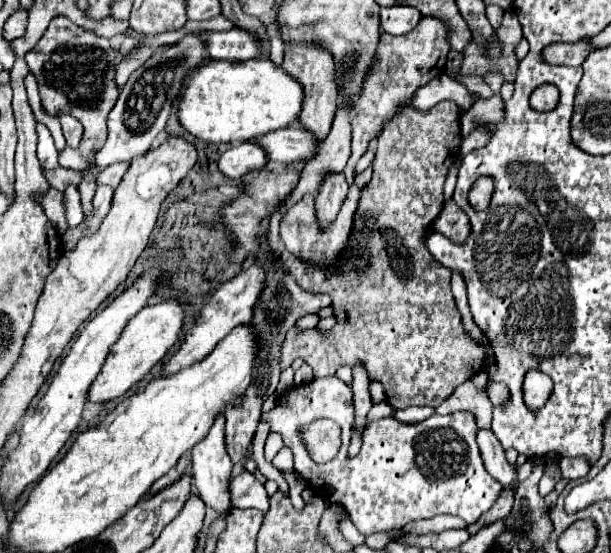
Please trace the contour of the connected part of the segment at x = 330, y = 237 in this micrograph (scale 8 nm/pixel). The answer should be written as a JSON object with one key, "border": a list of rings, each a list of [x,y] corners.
{"border":[[[356,184],[350,186],[348,190],[348,196],[338,212],[338,218],[334,220],[334,224],[328,224],[326,228],[322,228],[316,220],[316,212],[314,212],[314,196],[306,194],[296,206],[292,206],[286,216],[280,220],[280,238],[284,242],[284,246],[296,254],[296,256],[302,256],[304,260],[312,260],[314,264],[320,264],[320,266],[332,266],[338,252],[342,252],[346,248],[346,242],[348,242],[348,234],[350,234],[350,228],[352,228],[352,218],[354,218],[354,210],[358,208],[358,198],[360,198],[360,188]]]}

